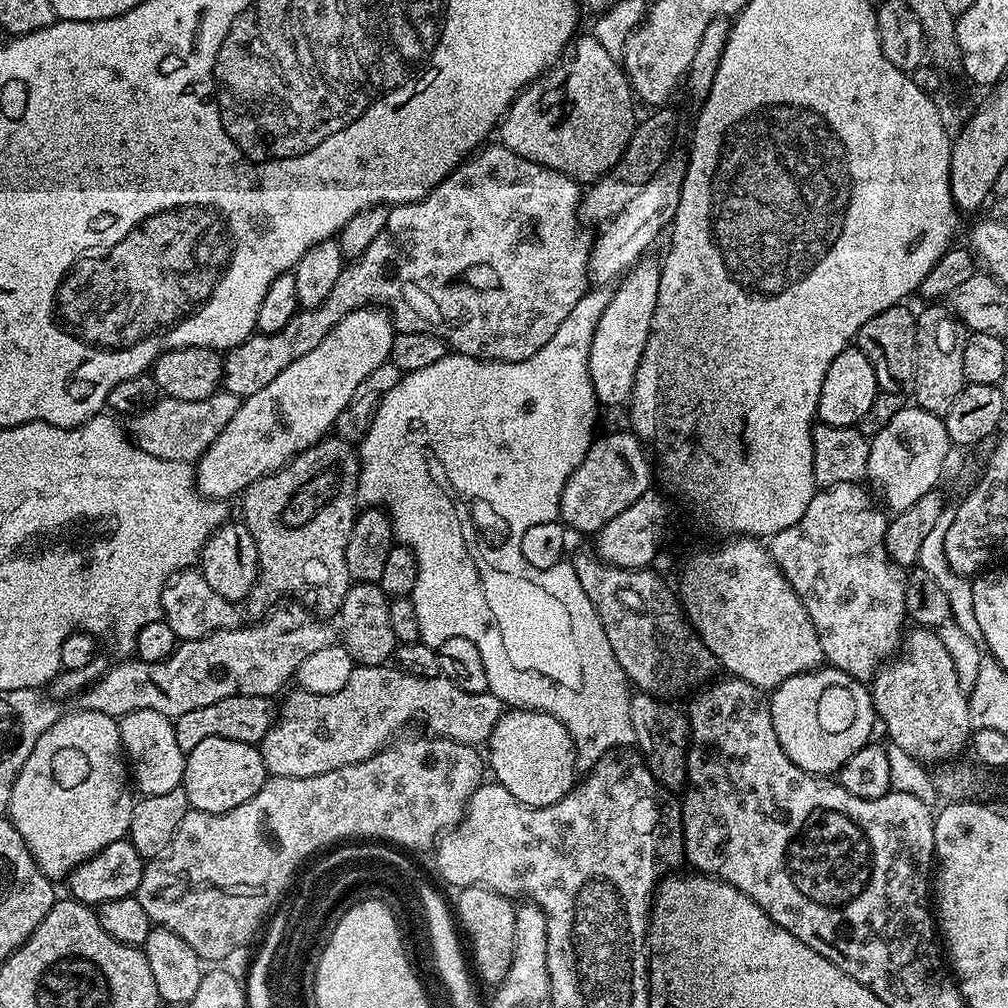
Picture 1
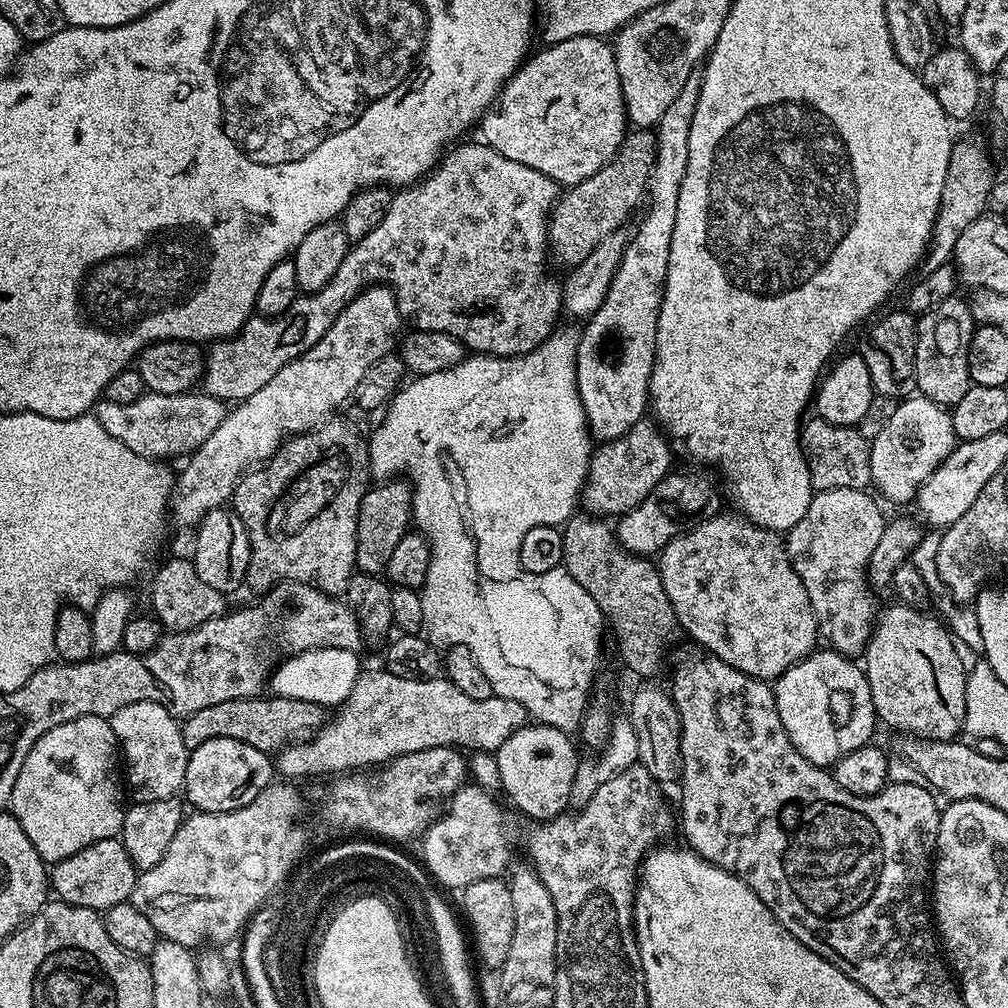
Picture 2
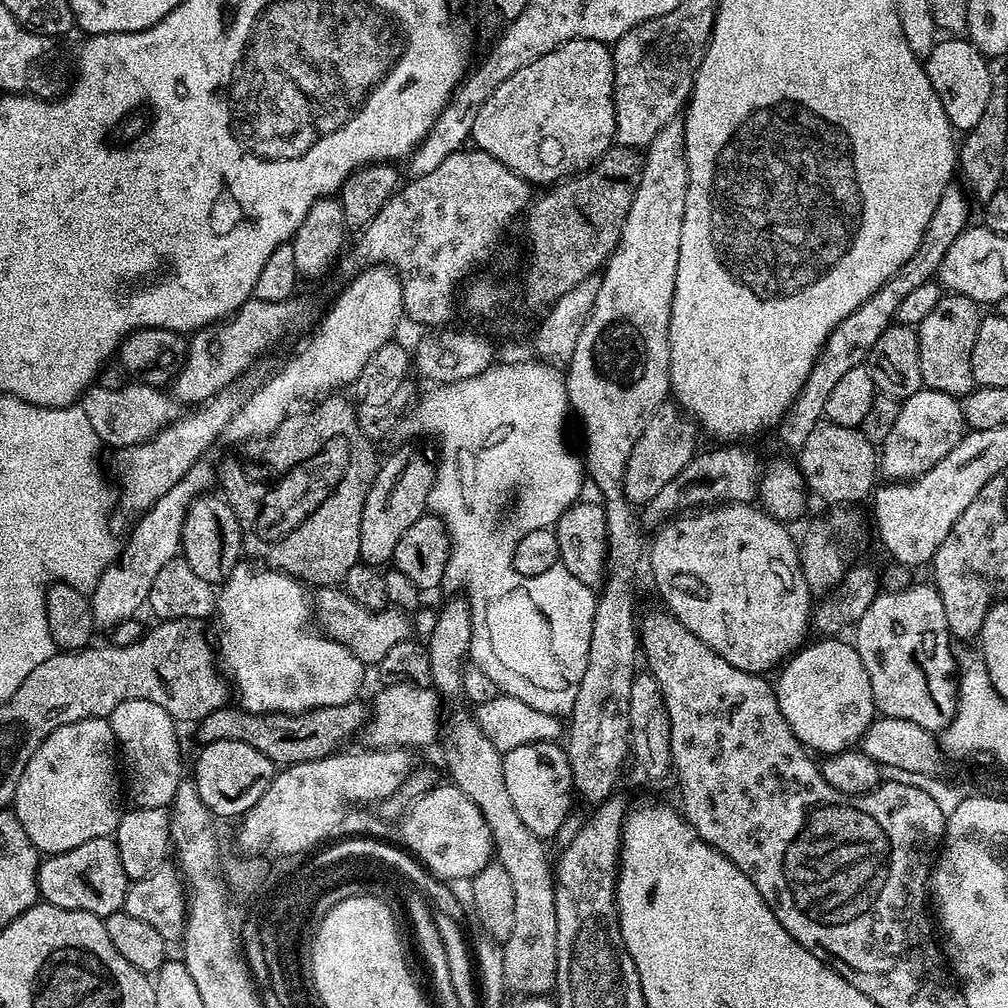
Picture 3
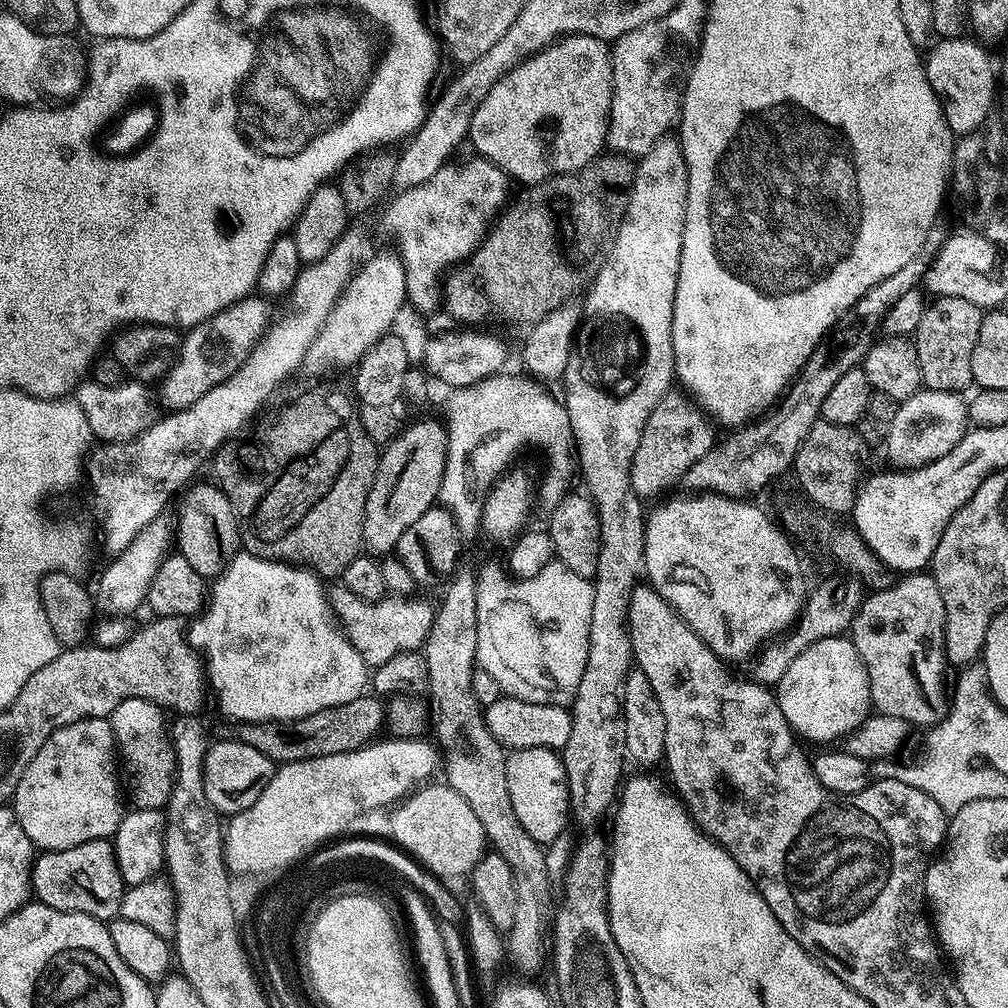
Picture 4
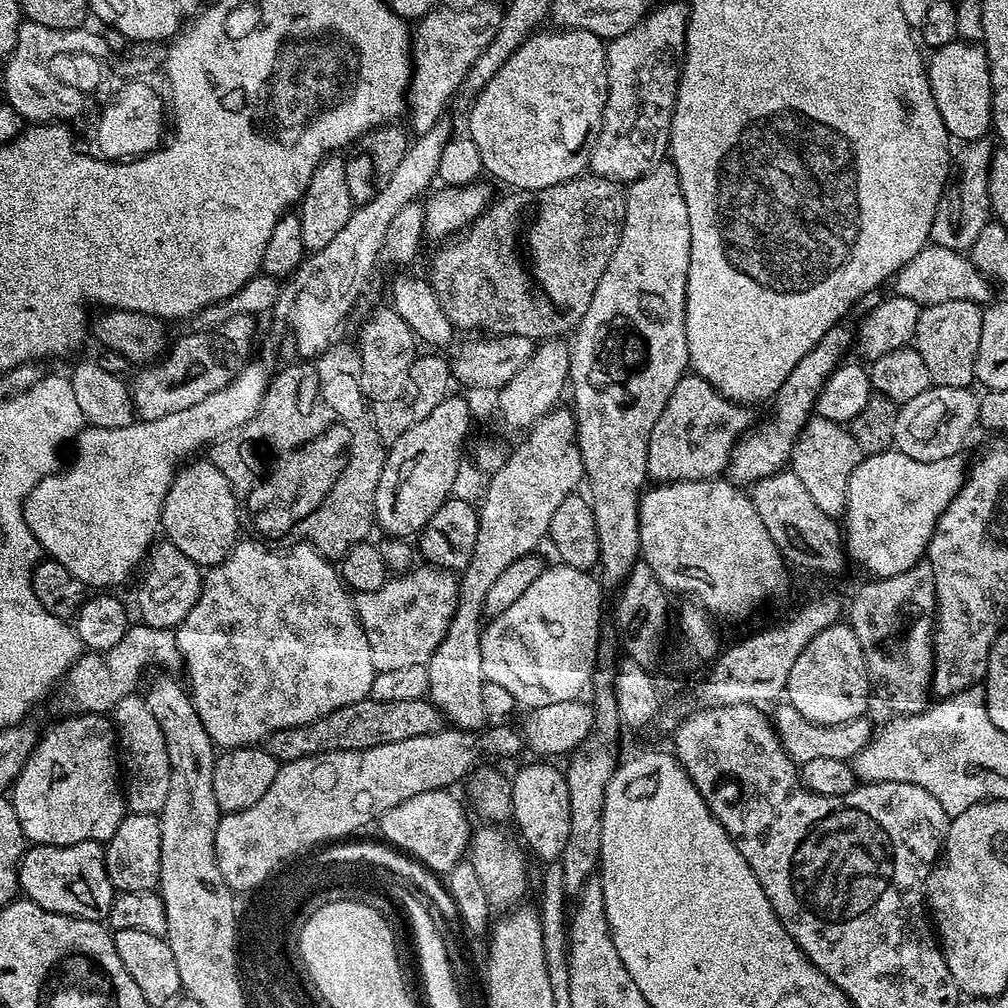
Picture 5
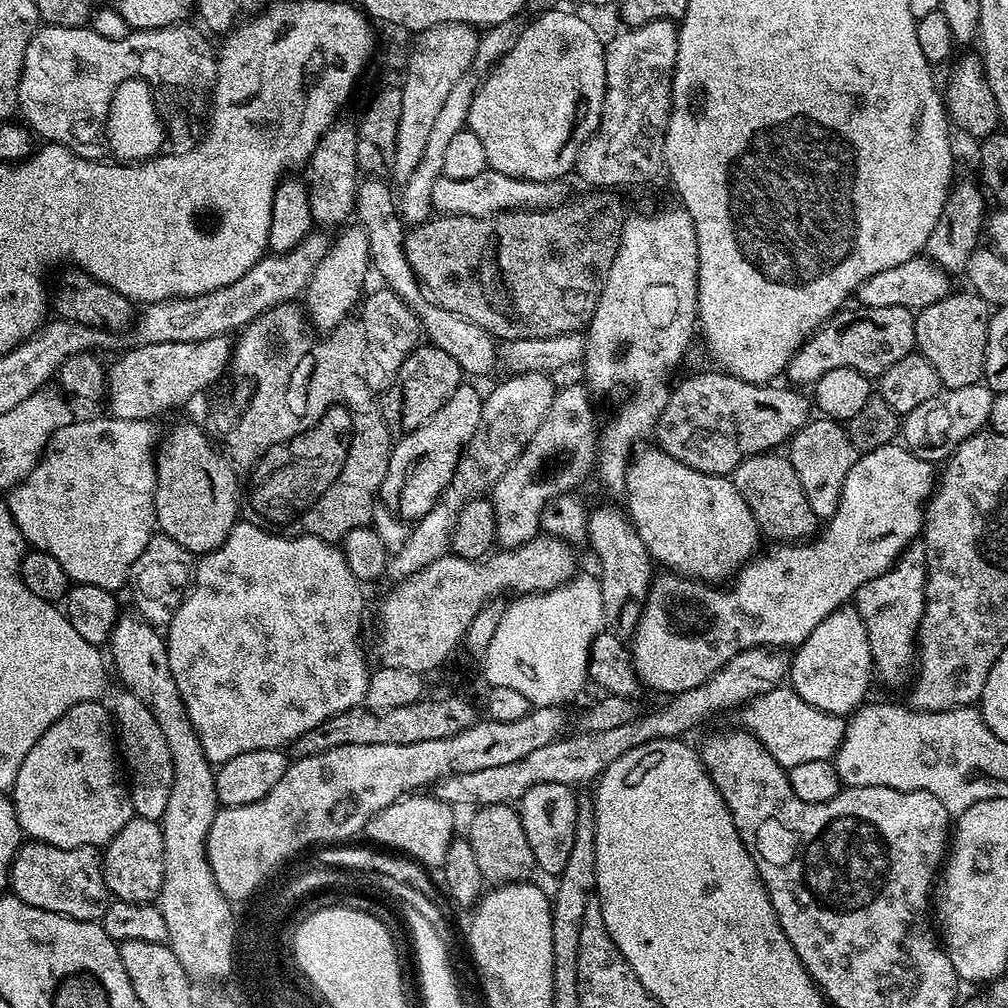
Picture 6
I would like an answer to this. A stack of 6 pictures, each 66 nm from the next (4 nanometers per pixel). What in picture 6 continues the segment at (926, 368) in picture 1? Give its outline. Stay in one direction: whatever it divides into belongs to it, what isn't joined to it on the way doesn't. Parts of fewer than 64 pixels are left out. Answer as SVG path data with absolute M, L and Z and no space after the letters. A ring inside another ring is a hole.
M971 290L953 291L946 298L934 302L934 306L926 306L915 313L916 348L919 355L934 366L945 389L981 383L989 315L990 305Z

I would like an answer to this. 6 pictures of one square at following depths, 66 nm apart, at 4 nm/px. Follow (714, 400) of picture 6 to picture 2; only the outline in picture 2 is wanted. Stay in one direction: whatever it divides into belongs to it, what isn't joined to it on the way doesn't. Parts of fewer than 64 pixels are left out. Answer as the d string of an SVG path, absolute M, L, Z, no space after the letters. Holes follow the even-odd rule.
M651 419L639 420L632 431L616 440L610 440L599 445L600 449L591 453L588 461L588 476L584 479L582 493L582 508L585 513L601 518L619 518L628 512L638 502L642 502L662 482L662 478L673 471L672 448L667 436L660 431L659 427Z

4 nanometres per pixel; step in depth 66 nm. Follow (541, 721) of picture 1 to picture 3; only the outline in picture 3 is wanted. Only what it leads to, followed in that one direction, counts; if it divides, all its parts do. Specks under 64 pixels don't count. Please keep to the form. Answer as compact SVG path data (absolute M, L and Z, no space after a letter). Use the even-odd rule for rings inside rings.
M530 742L503 753L503 757L506 787L514 802L514 810L518 810L518 818L526 822L526 830L545 842L551 841L551 836L558 835L560 827L567 822L574 801L567 751L556 742Z

